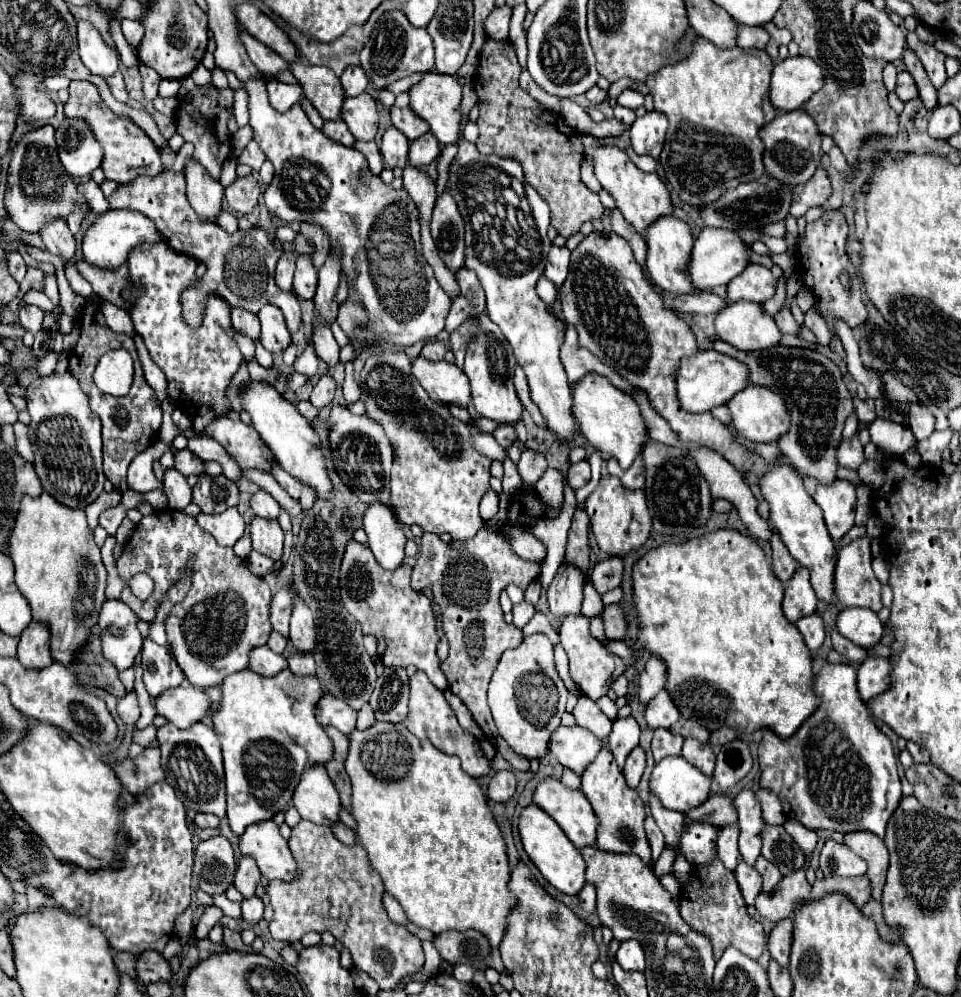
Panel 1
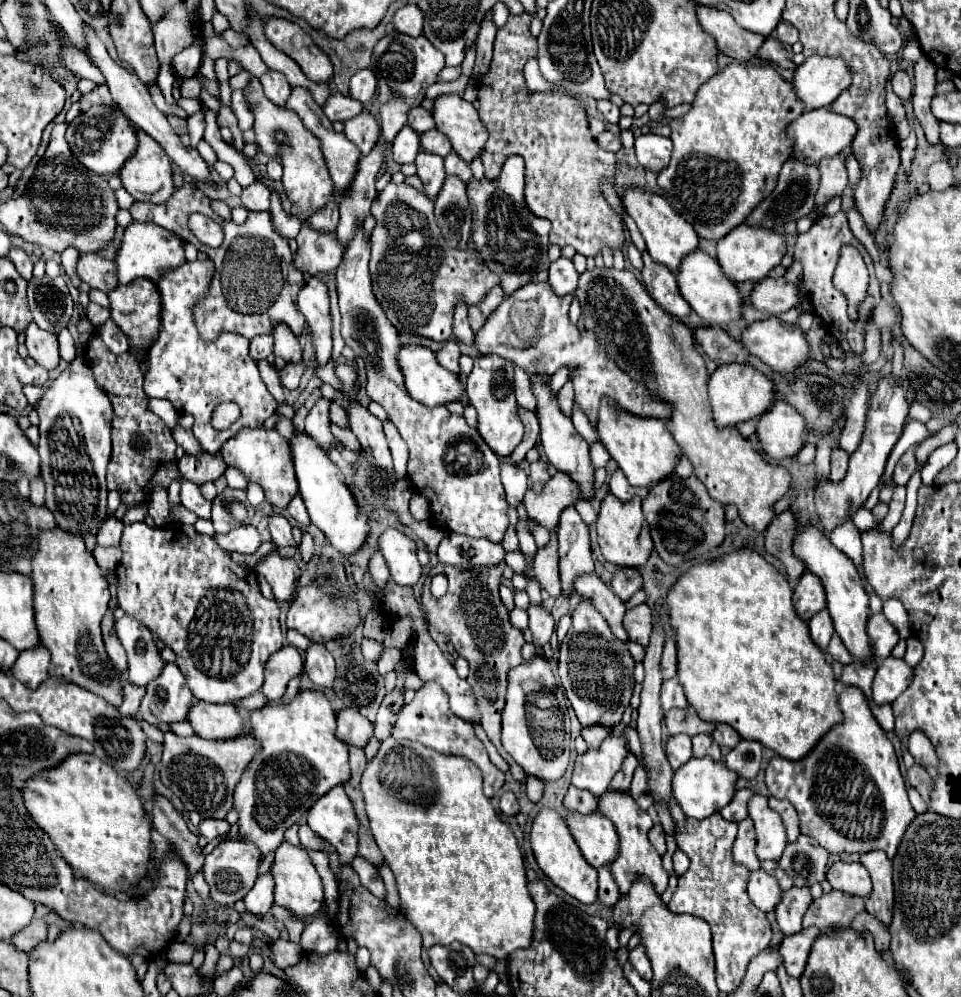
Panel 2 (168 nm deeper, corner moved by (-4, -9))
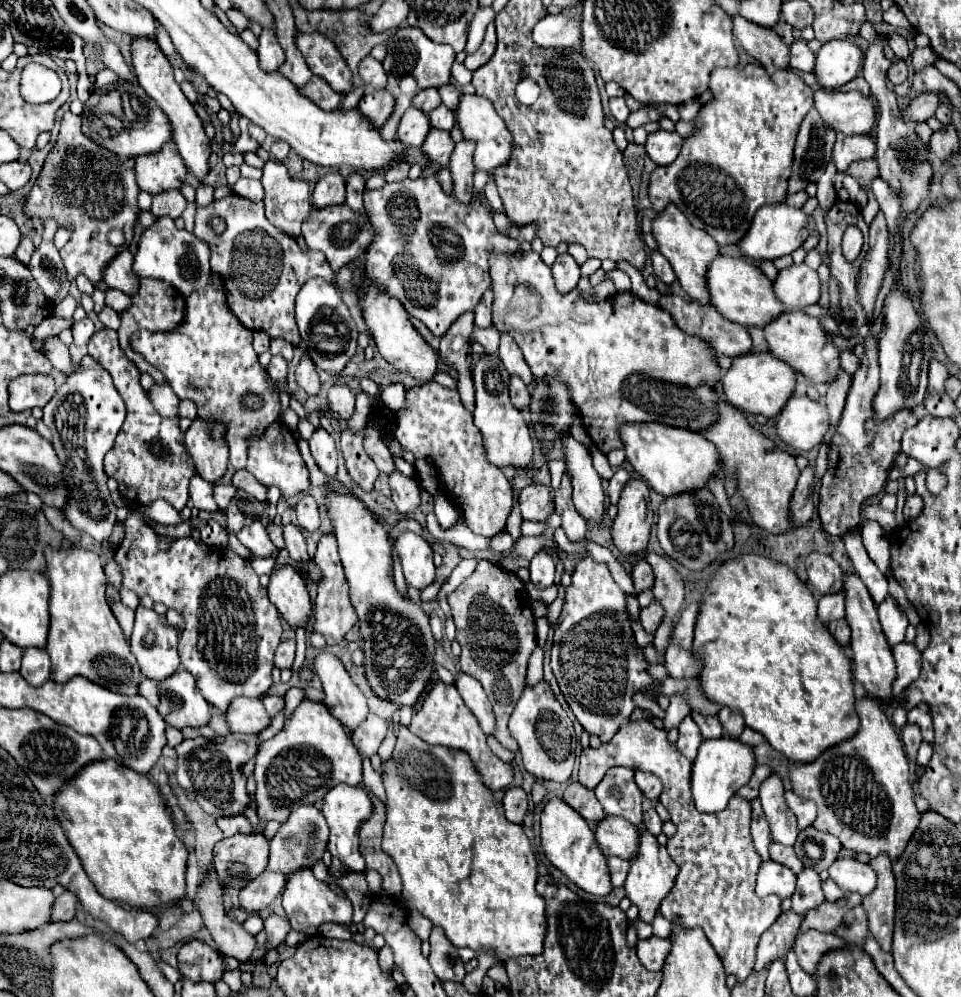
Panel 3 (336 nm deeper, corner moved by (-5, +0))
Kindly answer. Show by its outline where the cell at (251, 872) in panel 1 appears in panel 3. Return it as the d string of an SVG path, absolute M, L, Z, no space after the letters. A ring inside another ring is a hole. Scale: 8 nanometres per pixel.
M302 699L286 719L284 729L264 741L256 755L256 813L262 823L286 821L298 805L316 805L338 783L358 787L362 783L362 761L358 749L348 741L342 723L320 701Z

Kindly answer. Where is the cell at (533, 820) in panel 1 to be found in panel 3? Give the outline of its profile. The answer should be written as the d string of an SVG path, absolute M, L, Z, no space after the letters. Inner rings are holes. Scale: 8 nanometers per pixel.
M550 799L540 815L540 839L542 849L548 857L548 861L560 869L574 885L584 889L586 893L592 893L596 897L604 897L612 891L610 875L606 867L606 857L602 855L600 847L594 843L594 833L584 821L580 813L576 813L568 803L562 799Z

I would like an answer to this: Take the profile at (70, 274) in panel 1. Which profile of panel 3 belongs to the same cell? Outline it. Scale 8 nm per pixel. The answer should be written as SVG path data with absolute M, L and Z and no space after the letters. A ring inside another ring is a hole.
M108 289L106 291L106 305L108 307L112 307L114 311L124 311L130 303L128 303L130 299L128 299L128 295L126 293L122 293L122 291L116 291L116 289Z

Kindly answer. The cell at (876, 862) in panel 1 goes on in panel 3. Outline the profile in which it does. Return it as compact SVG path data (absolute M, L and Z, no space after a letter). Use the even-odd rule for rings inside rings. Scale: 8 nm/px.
M880 853L878 857L870 859L870 867L878 875L878 885L862 899L862 907L868 913L872 937L884 951L890 951L896 912L896 879L892 873L892 861L886 857L886 853Z

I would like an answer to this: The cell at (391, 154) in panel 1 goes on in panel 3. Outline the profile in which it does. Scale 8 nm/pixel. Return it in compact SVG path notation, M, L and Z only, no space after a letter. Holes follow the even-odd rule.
M410 107L400 119L396 137L398 141L402 141L402 145L406 145L406 149L416 149L422 145L428 131L430 131L428 115L420 113L416 107Z

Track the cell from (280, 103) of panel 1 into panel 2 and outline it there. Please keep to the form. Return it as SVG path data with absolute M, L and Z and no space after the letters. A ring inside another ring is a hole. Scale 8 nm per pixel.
M267 70L259 82L263 84L263 90L265 90L265 96L277 104L277 106L285 106L289 94L291 94L291 86L287 82L285 76L281 76L277 70Z

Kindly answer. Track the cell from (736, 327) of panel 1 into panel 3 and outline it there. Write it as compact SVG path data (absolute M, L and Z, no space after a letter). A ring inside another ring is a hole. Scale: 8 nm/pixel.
M802 311L782 313L774 321L770 321L764 327L764 337L768 343L768 351L774 357L778 357L780 361L786 361L790 367L794 367L798 373L802 373L814 383L826 383L834 379L836 371L840 369L840 361L838 361L840 353L832 345L830 335L826 333L826 329L816 317L808 317Z

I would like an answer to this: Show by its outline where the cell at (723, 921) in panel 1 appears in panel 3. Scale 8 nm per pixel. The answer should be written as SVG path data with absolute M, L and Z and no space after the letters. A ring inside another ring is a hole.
M646 719L622 725L622 729L618 729L618 733L598 749L582 749L578 781L584 787L594 789L606 771L616 765L630 767L634 771L650 771L664 783L660 803L668 809L672 823L676 825L676 835L668 839L666 849L680 871L672 893L660 905L660 913L668 921L678 917L686 927L702 927L722 959L726 973L734 975L736 981L746 981L754 967L754 949L760 935L782 913L778 897L770 895L760 899L754 893L756 873L762 859L750 839L750 803L734 795L726 809L718 813L696 811L690 793L692 763L666 739L664 729L656 729Z

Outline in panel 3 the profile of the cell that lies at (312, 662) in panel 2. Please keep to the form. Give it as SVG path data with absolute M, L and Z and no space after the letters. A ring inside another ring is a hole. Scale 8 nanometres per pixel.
M320 653L316 659L314 659L314 673L320 677L322 681L322 689L324 689L324 703L326 707L330 709L330 713L344 725L348 725L350 729L354 729L362 719L366 719L368 715L368 705L366 705L366 697L362 695L362 691L354 685L354 681L350 679L348 671L344 669L342 661L332 655L332 653Z

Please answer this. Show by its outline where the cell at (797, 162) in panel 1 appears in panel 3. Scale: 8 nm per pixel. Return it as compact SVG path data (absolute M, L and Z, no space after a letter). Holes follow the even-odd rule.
M816 91L814 107L822 121L842 135L862 135L874 125L876 105L872 97L862 97L858 91Z

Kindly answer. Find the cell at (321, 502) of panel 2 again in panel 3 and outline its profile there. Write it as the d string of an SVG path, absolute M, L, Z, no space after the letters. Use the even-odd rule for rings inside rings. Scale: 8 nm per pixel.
M332 483L324 485L324 507L328 513L328 519L332 523L332 531L338 539L338 553L346 571L346 579L350 583L350 599L352 605L360 617L360 637L362 637L362 649L366 653L364 667L366 677L370 681L370 687L378 697L390 699L398 705L414 705L420 697L424 685L432 679L432 655L434 655L434 635L430 631L428 615L420 605L414 605L406 601L394 587L392 579L392 543L390 535L384 525L376 521L372 511L364 505L360 497L354 493L340 493Z

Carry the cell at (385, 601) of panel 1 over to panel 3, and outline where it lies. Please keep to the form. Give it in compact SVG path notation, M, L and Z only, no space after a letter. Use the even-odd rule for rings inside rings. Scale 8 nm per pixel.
M458 673L456 681L454 681L460 697L464 699L466 707L472 711L472 715L478 719L482 731L486 735L494 733L494 713L492 713L492 705L482 689L482 685L478 685L478 681L474 681L474 677L466 675L466 673Z

